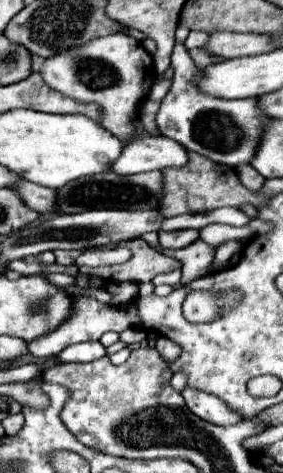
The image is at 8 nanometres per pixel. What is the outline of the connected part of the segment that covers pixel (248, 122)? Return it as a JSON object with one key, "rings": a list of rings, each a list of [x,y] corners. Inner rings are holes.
{"rings":[[[177,42],[171,54],[171,68],[175,70],[173,84],[165,100],[161,102],[161,108],[157,112],[157,128],[163,136],[183,144],[187,150],[193,150],[197,154],[207,156],[213,162],[237,168],[241,164],[249,164],[249,160],[255,154],[259,136],[265,124],[265,116],[259,112],[259,106],[255,104],[255,98],[247,100],[223,100],[223,98],[211,98],[207,94],[201,94],[191,78],[197,76],[197,66],[193,64],[185,44]]]}

